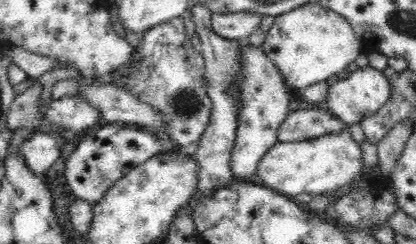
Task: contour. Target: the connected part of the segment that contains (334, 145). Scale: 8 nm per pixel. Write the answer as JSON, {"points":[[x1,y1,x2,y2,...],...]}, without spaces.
{"points":[[348,129,328,133,310,141,277,142,259,161,255,180,287,197,300,193,322,195,347,183,354,183,354,178,362,172,363,166,360,146,354,141]]}

